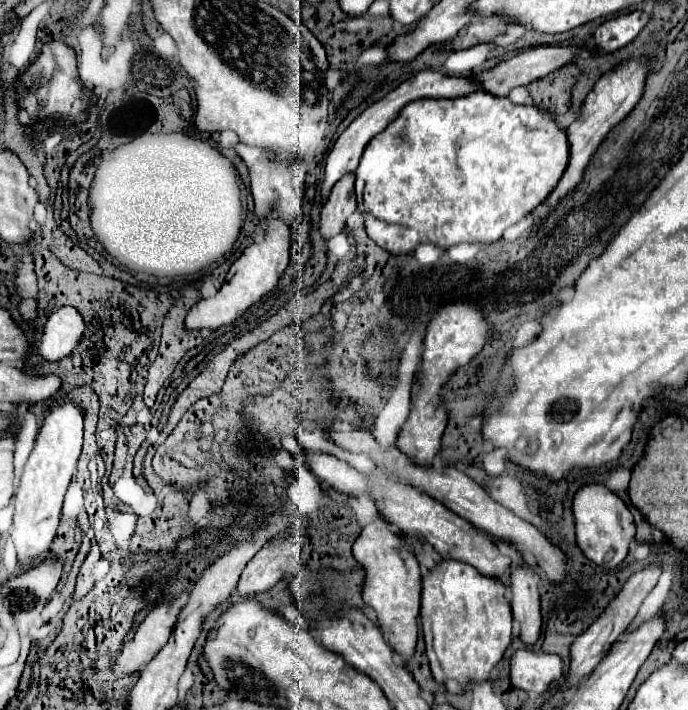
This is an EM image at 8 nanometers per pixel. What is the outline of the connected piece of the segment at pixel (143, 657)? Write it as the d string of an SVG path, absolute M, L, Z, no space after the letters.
M165 604L155 606L139 624L135 638L123 646L119 660L115 662L115 676L141 670L159 652L163 642L167 642L175 618L177 616L169 614L169 608Z

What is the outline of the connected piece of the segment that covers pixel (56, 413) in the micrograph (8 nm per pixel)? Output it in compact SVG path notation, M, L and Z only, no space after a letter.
M75 404L53 406L51 414L45 418L35 448L19 476L19 486L15 490L15 516L13 516L13 546L17 550L17 560L21 568L27 568L35 558L43 556L57 532L59 514L63 506L65 492L71 484L83 442L83 412Z

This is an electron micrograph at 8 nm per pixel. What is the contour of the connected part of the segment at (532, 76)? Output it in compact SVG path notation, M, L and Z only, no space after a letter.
M553 46L529 48L497 64L491 70L473 74L471 78L475 78L475 82L481 84L481 88L487 90L489 94L509 96L511 88L527 86L533 80L547 76L549 72L565 66L573 56L575 56L573 48L553 48Z

